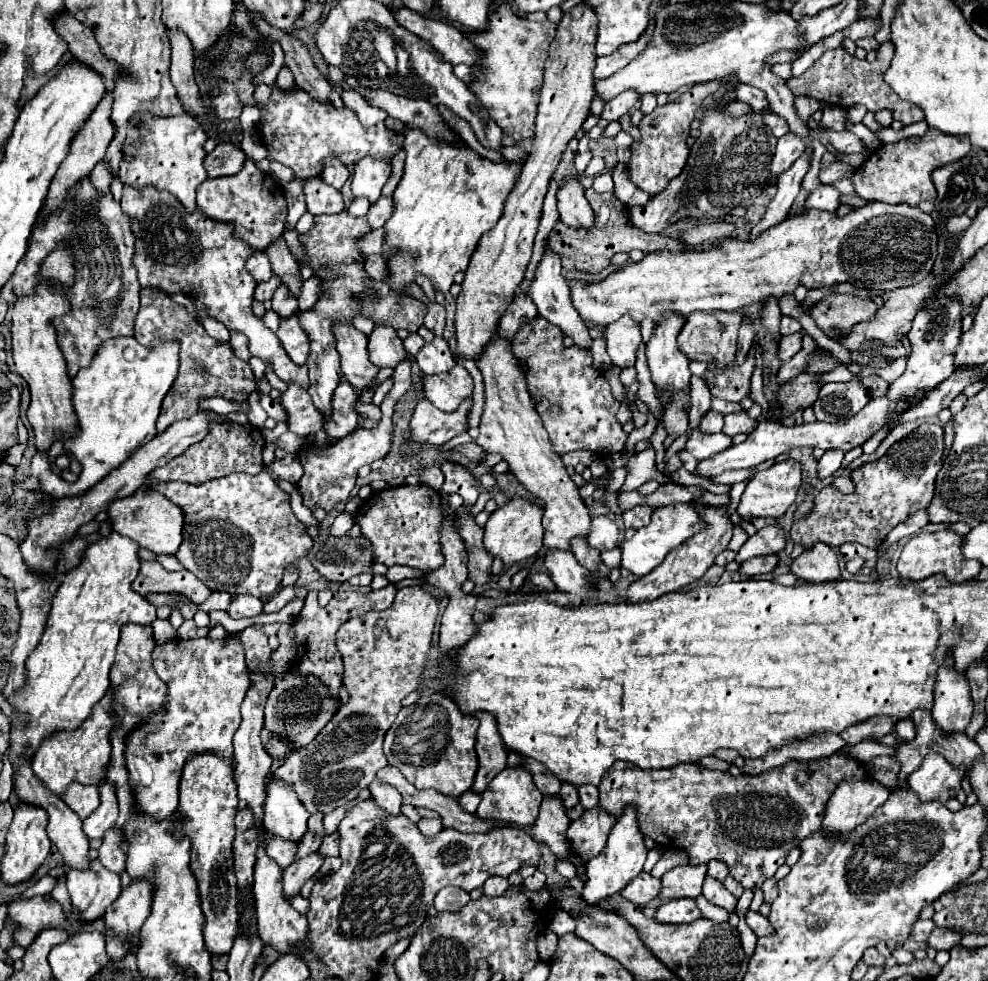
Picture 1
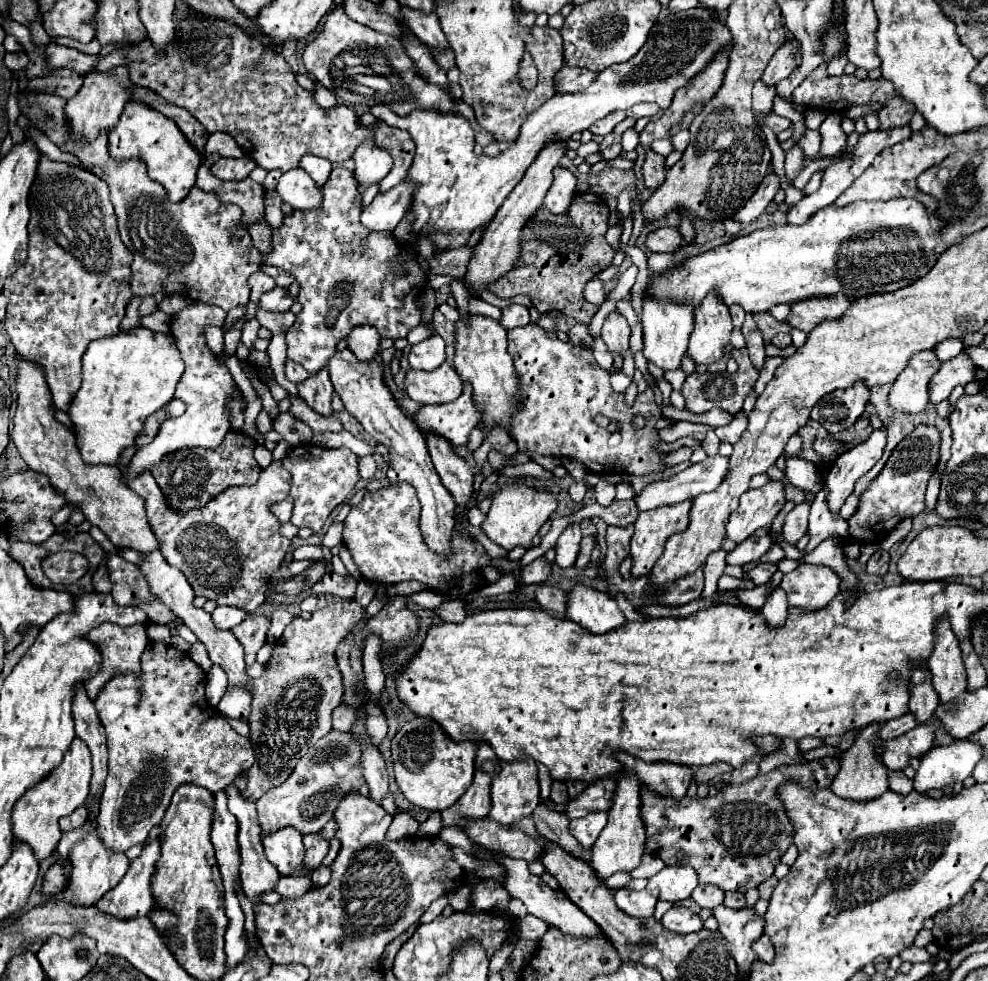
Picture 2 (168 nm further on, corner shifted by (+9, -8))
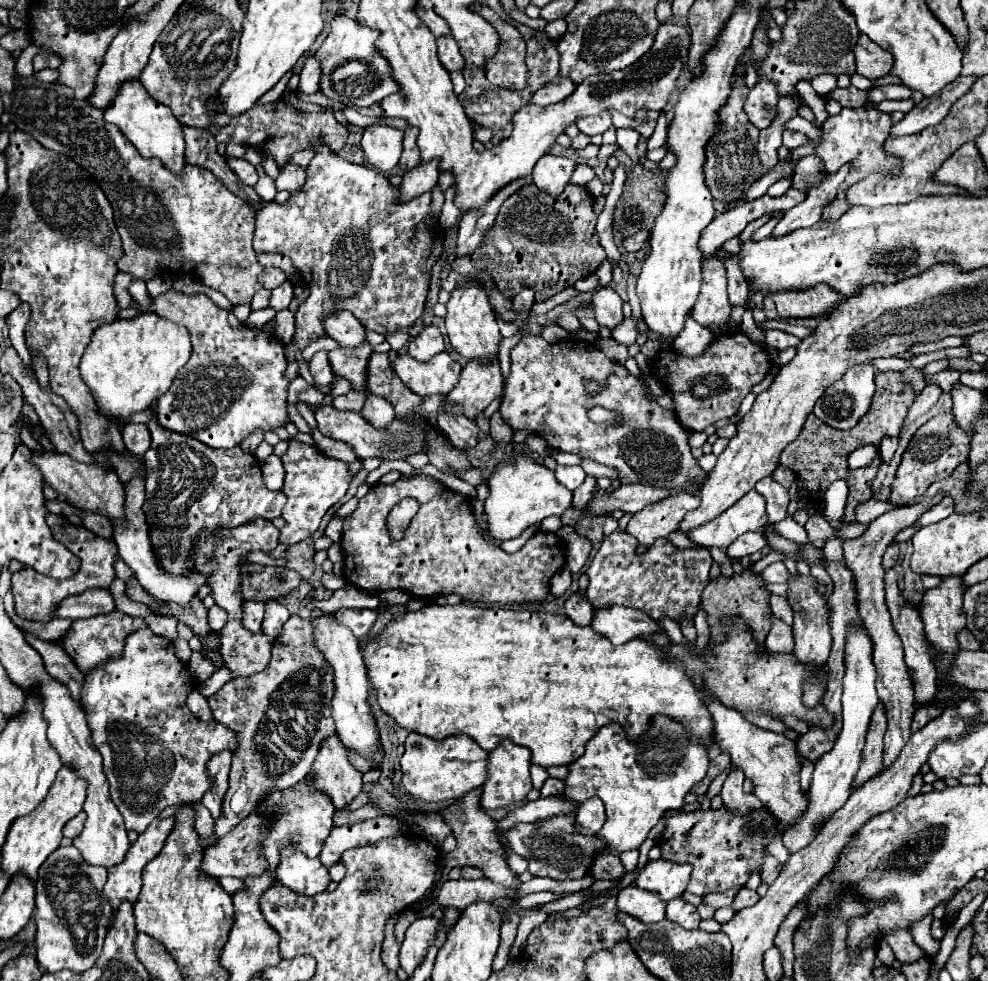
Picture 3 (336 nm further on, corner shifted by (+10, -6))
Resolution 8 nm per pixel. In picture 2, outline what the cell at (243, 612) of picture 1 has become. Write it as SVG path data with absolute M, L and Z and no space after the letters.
M217 606L215 612L211 614L213 622L219 630L231 630L233 626L241 624L247 616L247 612L243 608L233 608L233 606Z

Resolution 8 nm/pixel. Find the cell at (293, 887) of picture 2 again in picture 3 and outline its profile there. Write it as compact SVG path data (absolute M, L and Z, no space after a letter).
M256 812L250 814L244 822L240 822L240 826L236 826L236 830L232 830L224 838L220 838L214 846L204 850L202 872L212 876L212 878L222 878L222 876L236 876L236 878L260 876L262 870L266 868L264 866L266 860L262 856L262 840L264 840L266 832L268 832L268 824L264 824Z

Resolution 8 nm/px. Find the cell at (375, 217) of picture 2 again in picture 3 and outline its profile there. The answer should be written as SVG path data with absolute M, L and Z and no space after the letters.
M436 160L424 162L424 164L416 166L414 170L408 170L400 184L400 198L404 198L404 202L406 202L418 194L430 192L430 188L438 182L438 174L440 174L440 170L438 170Z

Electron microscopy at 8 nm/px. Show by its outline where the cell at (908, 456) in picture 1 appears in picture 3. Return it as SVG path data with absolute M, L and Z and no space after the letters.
M940 412L936 418L928 420L910 440L910 446L902 456L902 464L892 484L892 496L888 500L900 506L910 504L916 496L922 496L932 482L948 478L966 460L968 436L964 434L964 430L960 430L960 426L956 426L956 418L952 412Z

